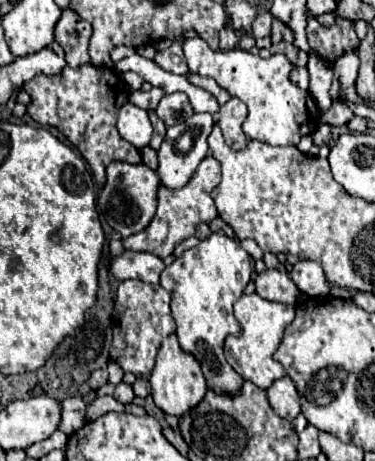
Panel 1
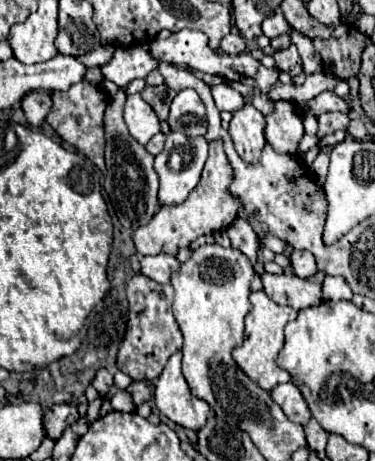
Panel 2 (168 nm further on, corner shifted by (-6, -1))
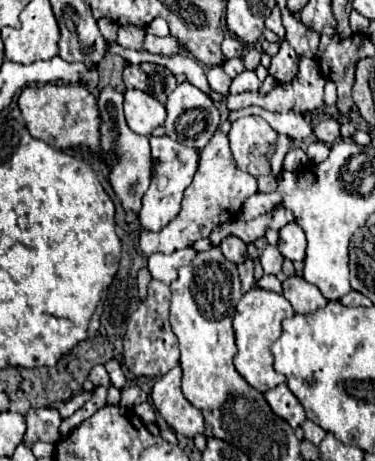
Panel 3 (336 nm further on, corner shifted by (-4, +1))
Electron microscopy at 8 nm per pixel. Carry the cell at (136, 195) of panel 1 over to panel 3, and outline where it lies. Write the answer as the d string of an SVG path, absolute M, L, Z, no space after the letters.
M104 86L98 94L98 106L100 106L100 116L102 116L102 148L106 152L114 152L118 156L118 162L112 166L110 172L110 184L116 192L116 196L120 198L124 210L132 210L138 212L140 204L142 204L142 196L150 186L150 144L146 136L138 136L134 134L126 120L124 120L124 112L122 112L122 94L116 92L112 86Z

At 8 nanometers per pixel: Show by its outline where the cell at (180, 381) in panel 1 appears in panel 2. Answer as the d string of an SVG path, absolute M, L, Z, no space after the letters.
M180 350L168 358L154 386L154 402L156 408L178 426L198 430L204 426L210 414L210 406L202 398L196 398L188 388L180 370L180 360Z

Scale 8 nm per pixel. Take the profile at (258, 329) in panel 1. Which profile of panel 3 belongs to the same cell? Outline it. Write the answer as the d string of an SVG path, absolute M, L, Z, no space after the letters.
M252 288L250 292L246 292L236 306L236 316L234 316L232 328L234 328L234 334L236 334L238 354L234 358L234 366L242 374L242 378L260 392L266 392L266 390L286 382L286 378L272 368L274 358L272 358L272 352L270 352L270 344L280 338L282 320L290 318L292 314L294 314L294 310L282 294L262 290L262 288Z

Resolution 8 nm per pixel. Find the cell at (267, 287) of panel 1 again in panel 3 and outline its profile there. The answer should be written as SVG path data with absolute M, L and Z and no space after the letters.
M290 276L282 284L282 288L284 288L284 298L300 314L316 312L318 308L324 308L328 304L328 300L318 292L318 288L308 284L302 276Z

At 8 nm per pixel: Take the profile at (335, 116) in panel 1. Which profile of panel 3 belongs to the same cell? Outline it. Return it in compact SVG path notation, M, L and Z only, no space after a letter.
M324 120L314 128L314 134L320 142L332 144L334 140L340 138L340 124L336 120Z

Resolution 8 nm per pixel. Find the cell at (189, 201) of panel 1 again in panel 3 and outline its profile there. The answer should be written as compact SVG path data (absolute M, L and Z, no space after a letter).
M218 130L212 136L212 140L208 142L208 146L200 150L198 170L194 174L192 184L184 192L180 214L168 226L164 226L160 232L142 232L142 236L140 236L140 250L146 256L150 256L154 252L170 254L174 250L192 246L196 240L210 236L210 232L216 226L238 218L244 200L248 196L256 194L256 190L258 190L256 178L250 176L248 172L242 172L236 166L232 154L230 154L230 148L228 148L228 136L224 136Z

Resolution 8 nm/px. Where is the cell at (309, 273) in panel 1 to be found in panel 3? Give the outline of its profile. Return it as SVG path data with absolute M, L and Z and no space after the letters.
M286 224L280 228L280 238L278 238L278 250L282 252L284 258L296 262L304 260L306 256L306 238L304 232L298 224Z

